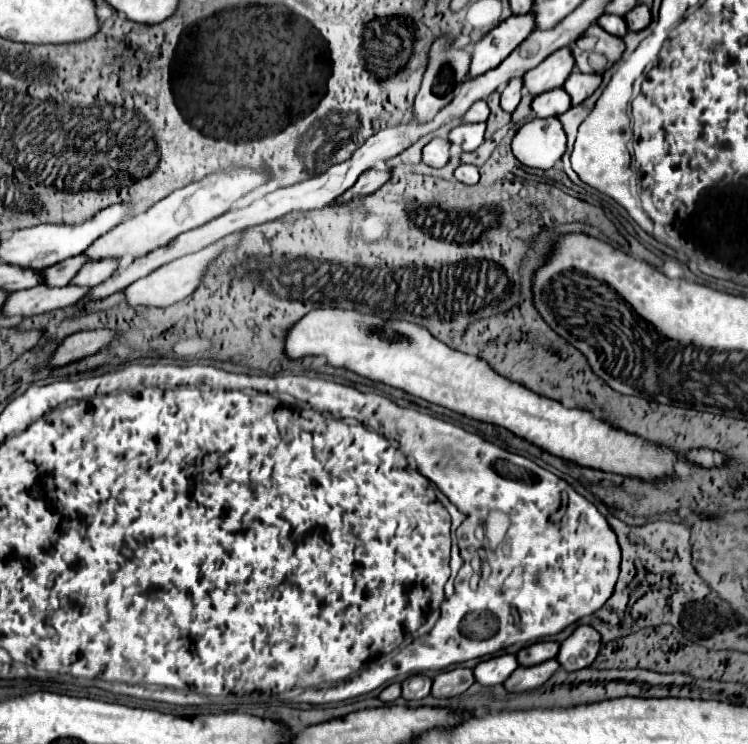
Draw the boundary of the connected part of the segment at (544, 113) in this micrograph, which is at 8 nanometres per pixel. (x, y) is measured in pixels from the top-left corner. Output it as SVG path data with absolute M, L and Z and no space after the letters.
M563 88L547 90L533 100L533 110L539 118L551 118L551 116L561 116L571 108L569 94Z

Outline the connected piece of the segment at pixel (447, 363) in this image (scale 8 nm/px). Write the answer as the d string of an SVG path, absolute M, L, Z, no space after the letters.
M315 308L315 312L309 312L287 330L283 352L287 352L287 358L291 360L323 354L333 368L345 368L367 380L399 388L463 416L503 426L553 456L593 470L633 476L643 482L657 482L673 478L673 466L679 460L689 460L707 470L723 468L729 462L729 458L717 450L695 448L681 454L671 452L671 448L659 448L659 444L647 444L647 440L629 436L629 432L619 432L619 428L603 424L603 420L587 410L565 408L557 400L543 398L529 388L499 376L487 362L449 348L431 336L427 328L419 328L419 324L407 320L383 320L377 314L365 314L359 310Z

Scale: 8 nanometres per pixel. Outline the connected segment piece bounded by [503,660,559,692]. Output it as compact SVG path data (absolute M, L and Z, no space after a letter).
M547 660L543 664L535 664L531 668L523 668L519 666L507 680L505 680L505 688L509 692L525 692L525 690L533 690L541 684L545 684L553 672L559 668L557 660Z

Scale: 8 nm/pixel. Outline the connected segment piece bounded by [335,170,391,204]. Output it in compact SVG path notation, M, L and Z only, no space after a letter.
M367 170L359 176L359 180L355 182L353 188L349 188L341 198L337 198L335 202L341 204L341 202L349 202L353 196L357 194L371 194L375 190L379 190L385 182L389 182L391 178L391 172L389 170Z

